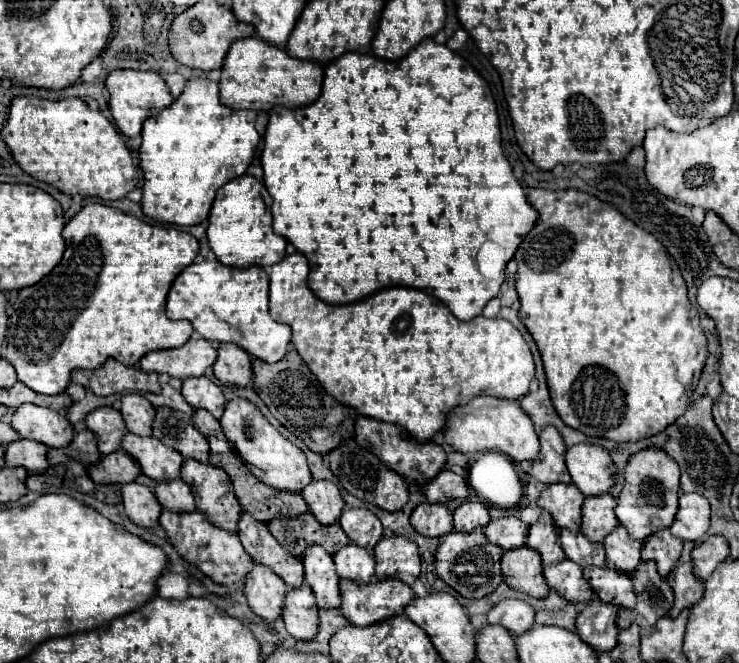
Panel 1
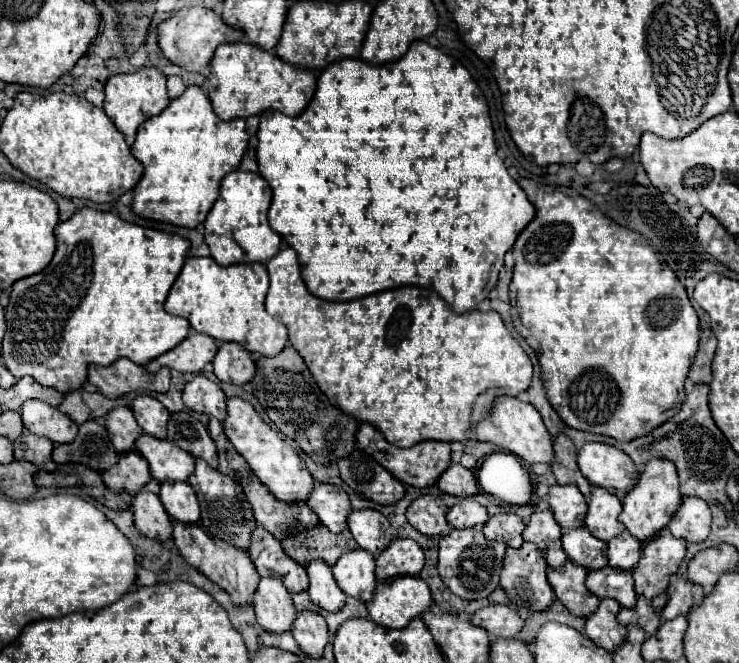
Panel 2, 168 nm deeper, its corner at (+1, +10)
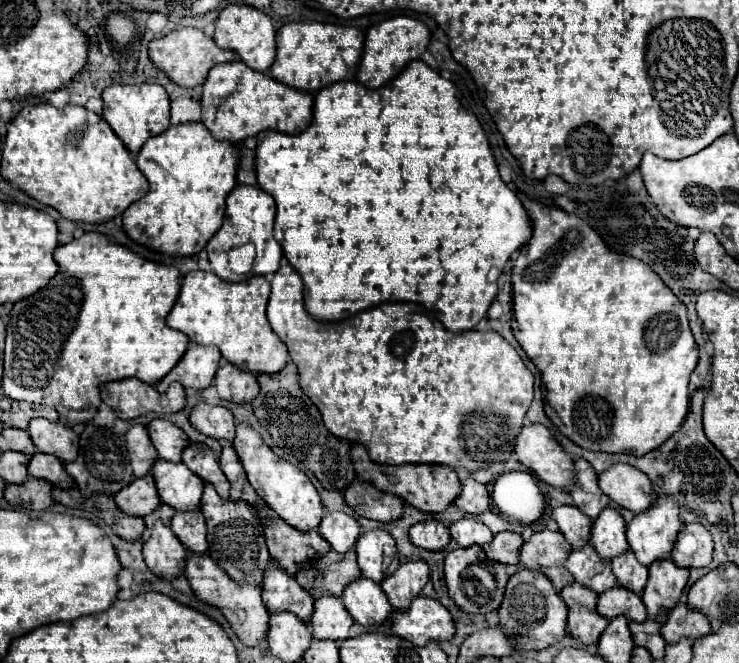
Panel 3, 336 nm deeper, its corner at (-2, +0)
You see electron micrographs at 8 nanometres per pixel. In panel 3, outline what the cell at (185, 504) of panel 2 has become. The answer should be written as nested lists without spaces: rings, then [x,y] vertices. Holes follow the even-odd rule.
[[[199,510],[197,512],[177,512],[175,518],[171,520],[171,530],[181,540],[181,544],[185,544],[187,550],[195,554],[207,552],[207,530],[205,530],[203,514]]]

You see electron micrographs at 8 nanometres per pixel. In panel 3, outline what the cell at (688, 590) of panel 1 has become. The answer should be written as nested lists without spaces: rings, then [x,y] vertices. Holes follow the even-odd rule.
[[[677,604],[669,614],[667,624],[661,628],[661,634],[667,644],[675,644],[683,636],[691,640],[703,638],[711,634],[711,626],[709,620],[698,610],[689,610],[687,604]]]

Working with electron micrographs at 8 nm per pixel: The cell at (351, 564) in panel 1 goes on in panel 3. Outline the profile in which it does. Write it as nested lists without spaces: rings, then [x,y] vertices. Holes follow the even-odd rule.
[[[359,578],[345,588],[343,604],[361,626],[381,626],[393,612],[387,596],[381,592],[381,586],[367,578]]]

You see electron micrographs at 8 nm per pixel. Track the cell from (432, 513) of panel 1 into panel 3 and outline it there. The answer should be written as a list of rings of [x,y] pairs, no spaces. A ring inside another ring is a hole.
[[[427,520],[427,522],[411,526],[409,538],[415,546],[423,550],[433,550],[433,552],[447,548],[447,544],[451,542],[449,528],[441,524],[439,520]]]

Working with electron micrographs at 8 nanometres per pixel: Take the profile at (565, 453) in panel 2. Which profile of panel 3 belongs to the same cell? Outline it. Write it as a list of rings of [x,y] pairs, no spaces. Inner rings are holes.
[[[577,460],[575,470],[577,470],[577,484],[573,484],[569,492],[575,500],[575,506],[583,510],[591,520],[595,520],[599,512],[609,506],[611,500],[601,492],[597,472],[591,468],[591,464],[587,464],[587,460]]]

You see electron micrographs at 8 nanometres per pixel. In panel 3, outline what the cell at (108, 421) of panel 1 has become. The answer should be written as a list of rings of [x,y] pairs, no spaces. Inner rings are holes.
[[[133,426],[125,438],[127,438],[127,452],[131,458],[131,466],[133,466],[135,476],[139,478],[139,476],[149,474],[151,466],[155,464],[155,460],[159,456],[157,456],[155,446],[151,444],[147,430],[143,426]]]

